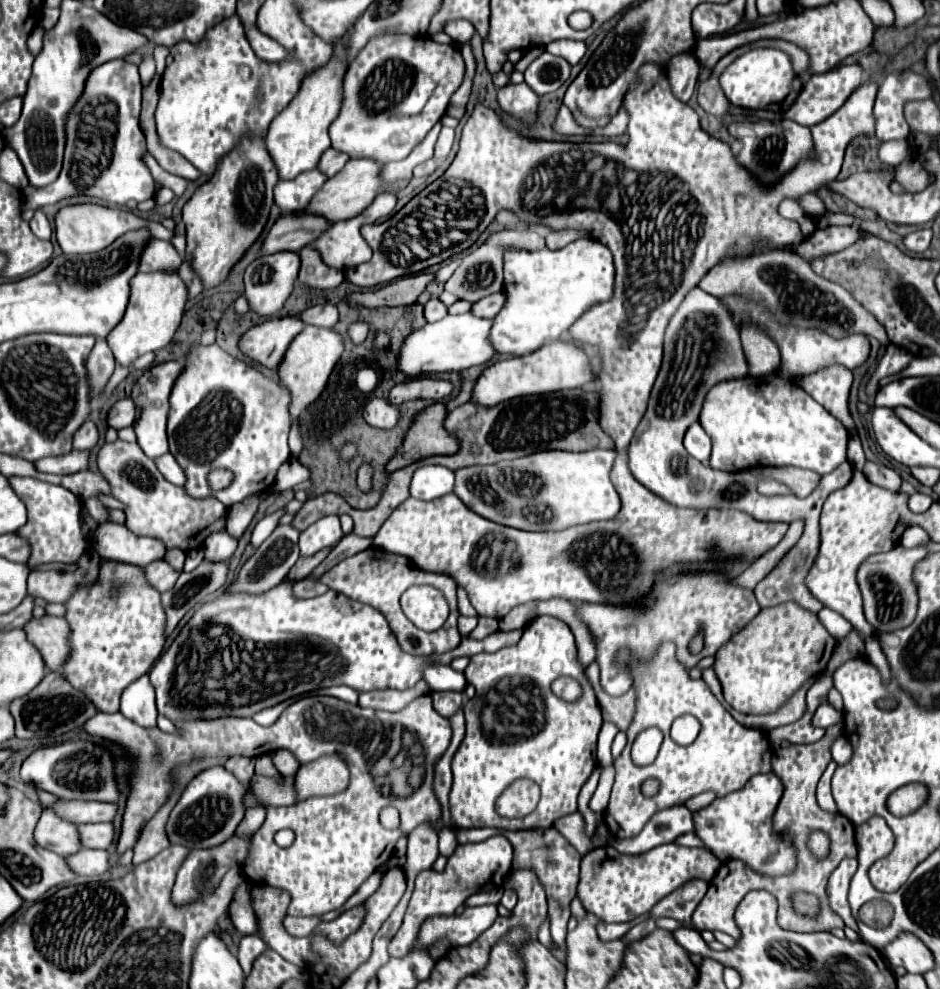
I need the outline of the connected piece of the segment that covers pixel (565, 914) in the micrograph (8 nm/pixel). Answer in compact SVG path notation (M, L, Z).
M458 829L456 841L460 845L466 843L476 843L484 841L490 835L506 833L514 847L514 867L530 867L536 871L540 883L546 889L548 897L548 915L552 919L550 931L552 931L552 943L554 947L548 947L552 955L560 961L566 963L566 925L570 919L570 901L576 895L578 887L578 873L580 873L580 859L582 855L554 829L554 831L492 831L492 829Z

